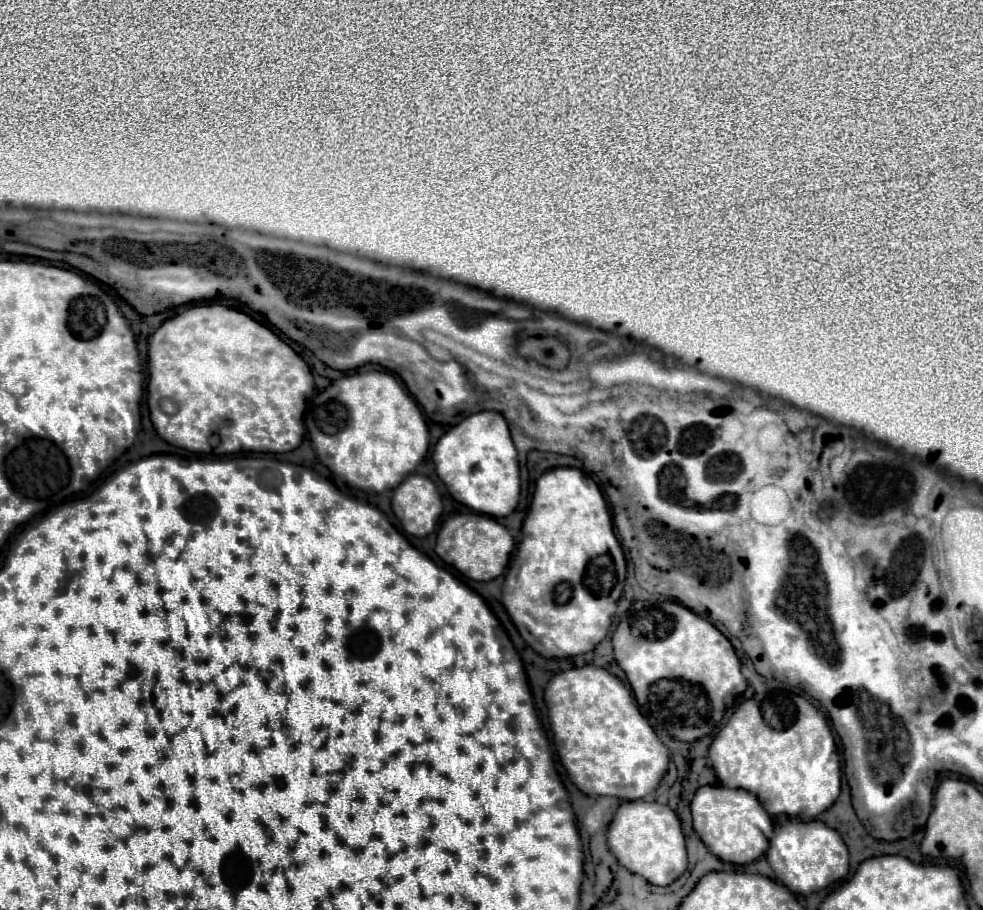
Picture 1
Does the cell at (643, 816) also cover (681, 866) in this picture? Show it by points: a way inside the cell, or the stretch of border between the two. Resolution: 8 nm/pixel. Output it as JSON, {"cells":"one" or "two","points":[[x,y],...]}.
{"cells":"one","points":[[649,812],[666,834],[676,847]]}

